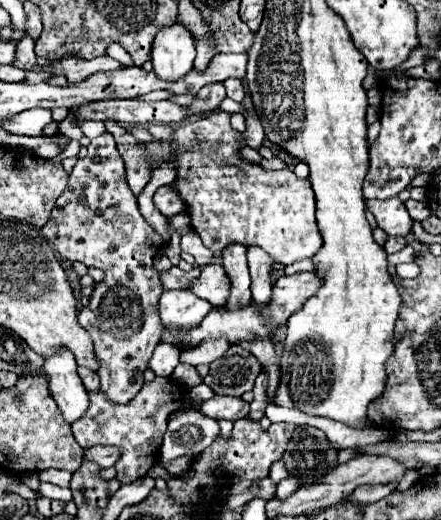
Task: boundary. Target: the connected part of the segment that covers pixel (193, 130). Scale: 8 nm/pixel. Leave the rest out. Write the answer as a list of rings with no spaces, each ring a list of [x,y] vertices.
[[[211,111],[201,119],[179,125],[175,129],[173,141],[145,143],[145,149],[151,155],[151,169],[167,159],[175,163],[177,179],[173,183],[173,189],[187,205],[187,211],[191,215],[191,229],[213,253],[221,251],[229,243],[241,243],[245,247],[261,247],[273,261],[283,265],[313,257],[321,249],[323,239],[315,223],[315,197],[309,179],[297,179],[295,173],[289,169],[267,171],[255,163],[243,161],[239,155],[239,151],[243,149],[243,137],[231,127],[229,117],[231,115],[225,111]]]

